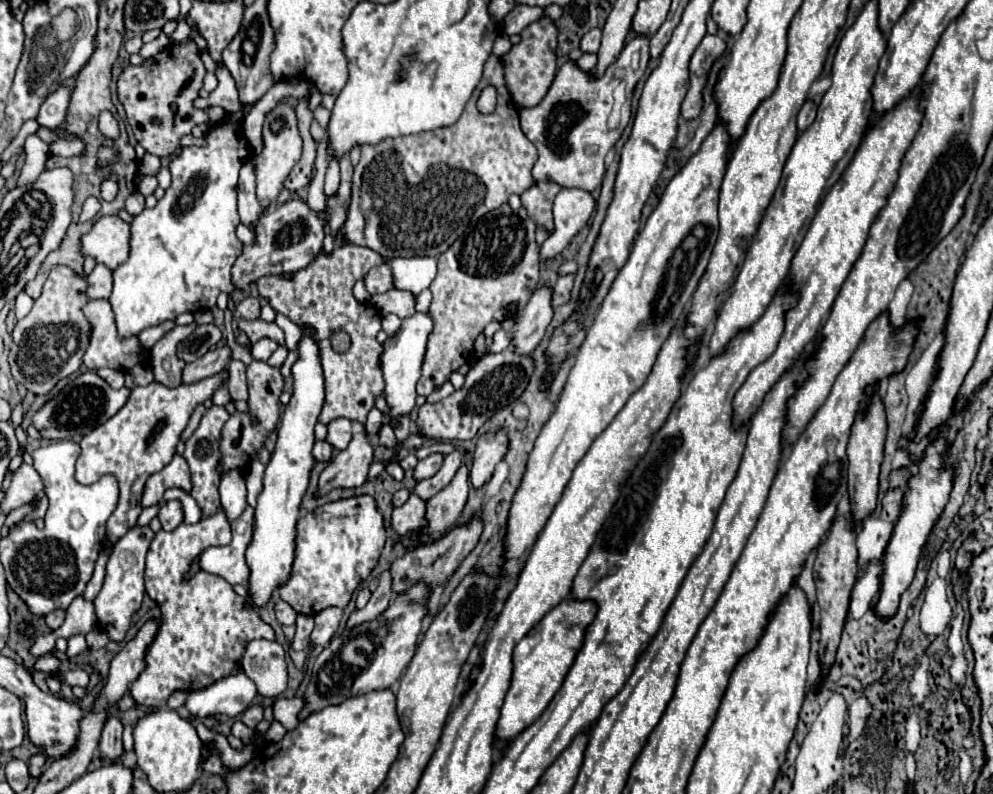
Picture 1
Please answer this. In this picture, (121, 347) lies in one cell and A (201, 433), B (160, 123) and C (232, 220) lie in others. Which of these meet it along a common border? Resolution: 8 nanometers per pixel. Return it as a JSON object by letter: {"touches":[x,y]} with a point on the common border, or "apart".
{"A":"apart","B":"apart","C":{"touches":[115,322]}}

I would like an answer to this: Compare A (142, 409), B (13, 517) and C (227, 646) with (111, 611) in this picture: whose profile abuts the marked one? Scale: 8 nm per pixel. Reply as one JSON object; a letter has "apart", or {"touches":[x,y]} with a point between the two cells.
{"A":{"touches":[122,537]},"B":"apart","C":{"touches":[144,562]}}

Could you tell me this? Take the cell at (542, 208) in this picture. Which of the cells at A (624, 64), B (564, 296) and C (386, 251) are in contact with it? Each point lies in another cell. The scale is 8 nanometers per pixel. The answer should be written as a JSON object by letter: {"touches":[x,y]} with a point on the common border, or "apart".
{"A":{"touches":[549,181]},"B":"apart","C":{"touches":[527,189]}}

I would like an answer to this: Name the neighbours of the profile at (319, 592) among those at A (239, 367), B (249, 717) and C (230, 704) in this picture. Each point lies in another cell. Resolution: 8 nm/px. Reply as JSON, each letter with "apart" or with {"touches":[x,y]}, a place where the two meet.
{"A":"apart","B":"apart","C":"apart"}

